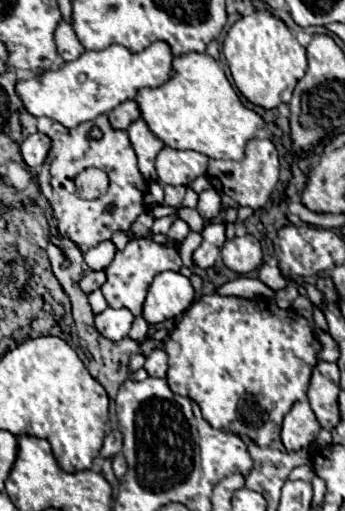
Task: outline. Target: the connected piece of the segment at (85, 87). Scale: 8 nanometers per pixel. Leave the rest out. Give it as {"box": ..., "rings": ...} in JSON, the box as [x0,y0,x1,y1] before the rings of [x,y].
{"box":[16,41,174,127],"rings":[[[154,41],[144,51],[138,51],[138,53],[132,53],[124,45],[110,45],[108,49],[102,49],[102,51],[86,51],[80,59],[70,61],[56,71],[40,71],[34,79],[18,81],[16,91],[20,99],[24,101],[24,107],[28,109],[28,113],[32,113],[34,117],[50,117],[62,123],[64,127],[76,127],[84,121],[96,119],[102,113],[110,113],[114,107],[118,107],[126,99],[136,99],[136,93],[144,87],[164,85],[174,75],[172,59],[174,55],[166,41]]]}

